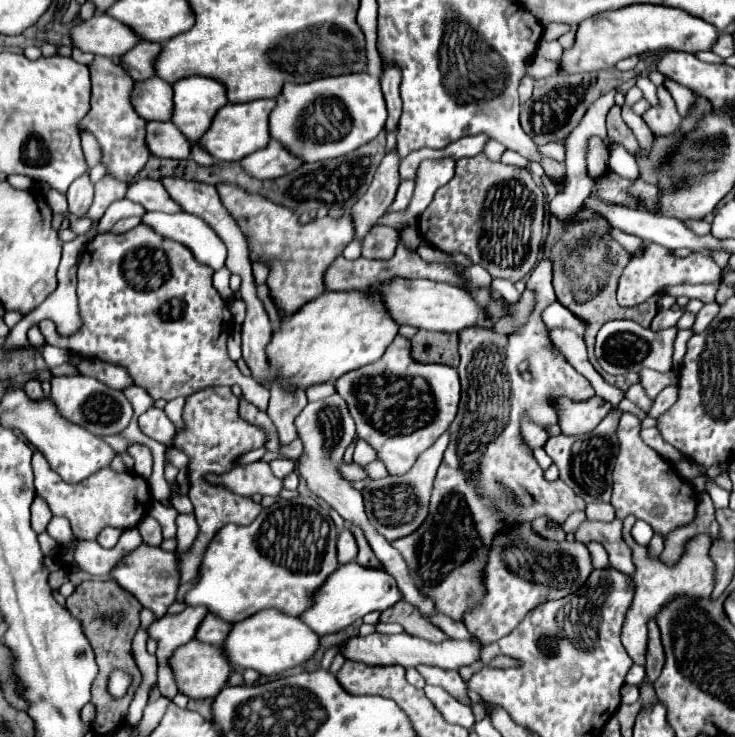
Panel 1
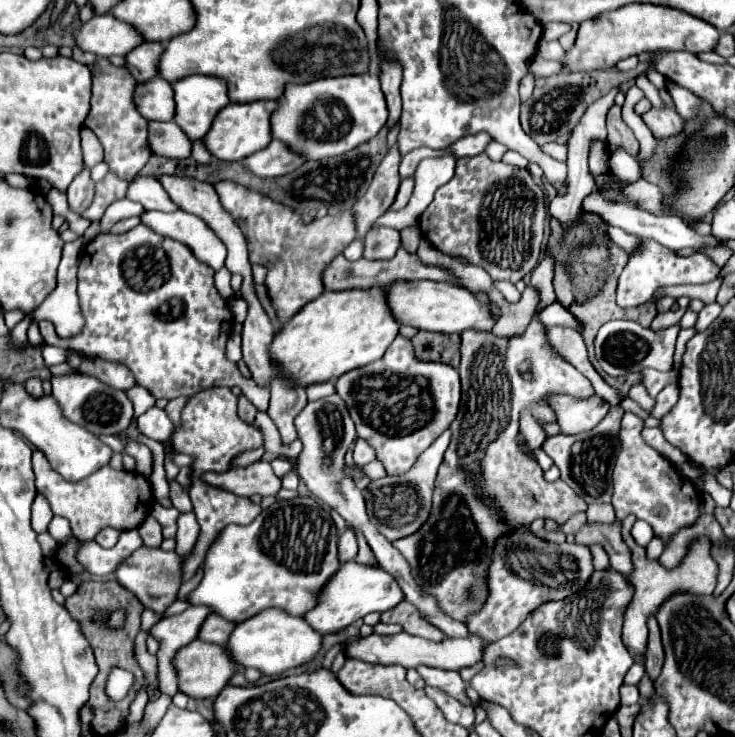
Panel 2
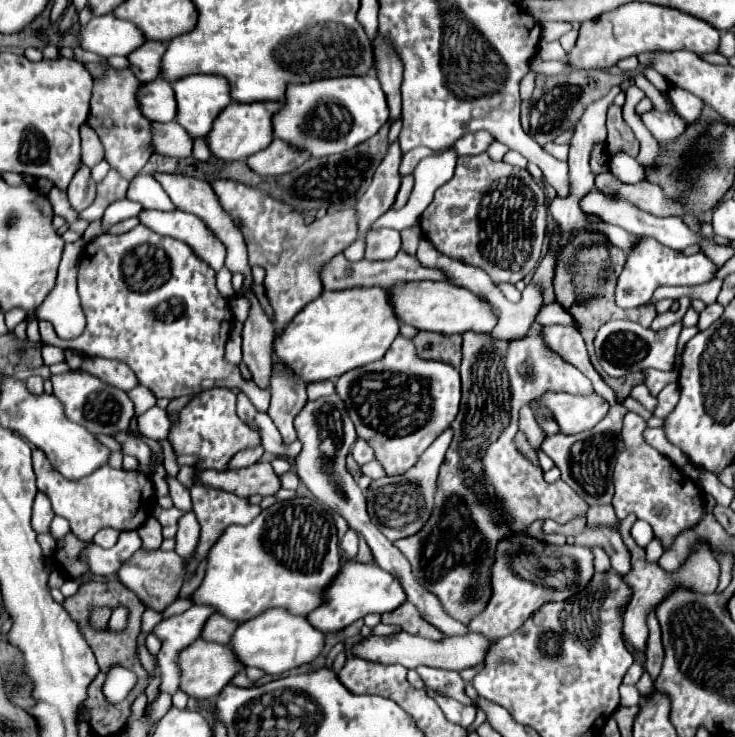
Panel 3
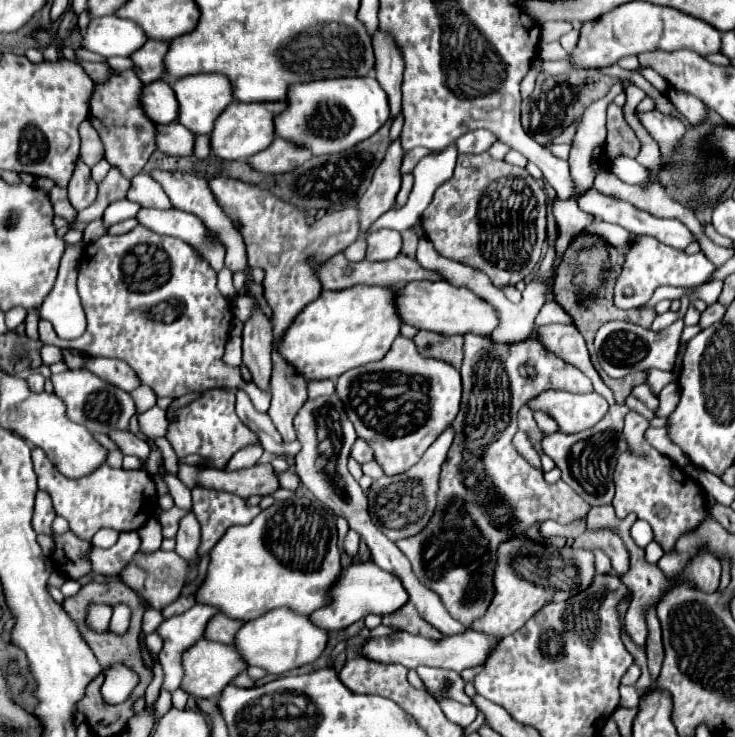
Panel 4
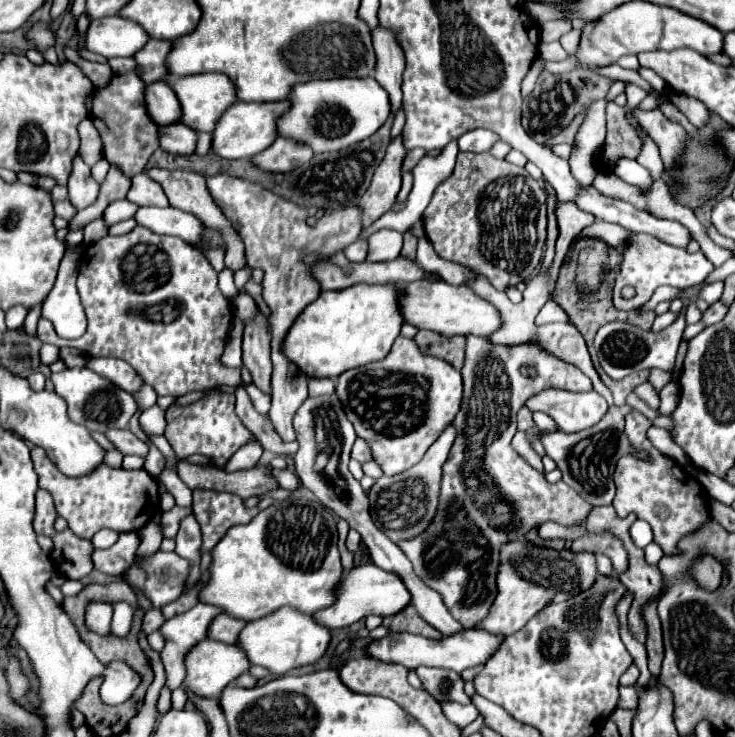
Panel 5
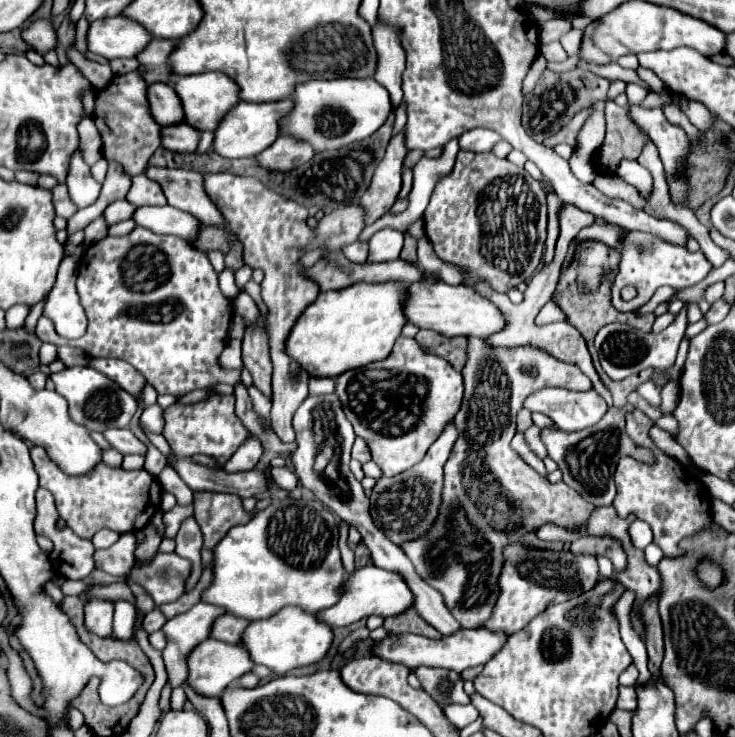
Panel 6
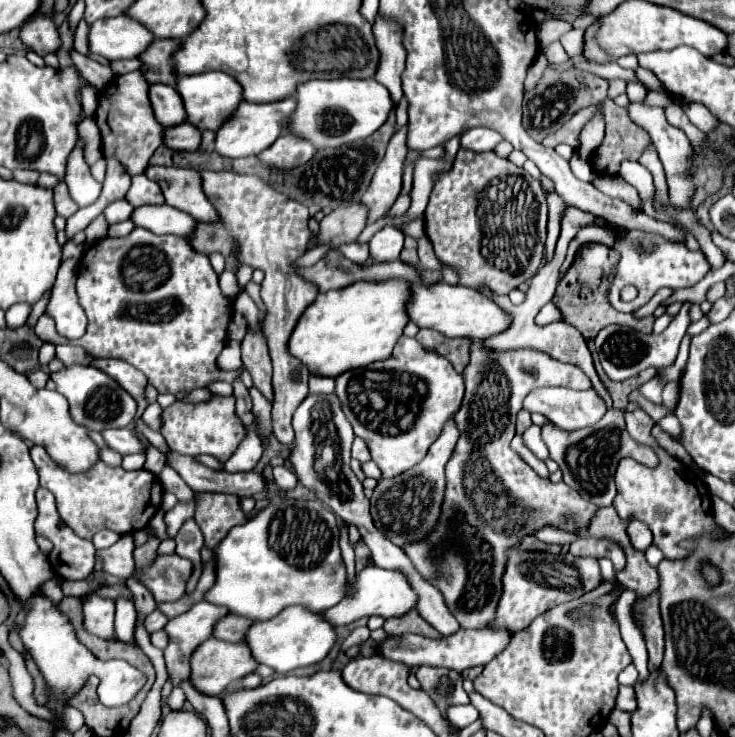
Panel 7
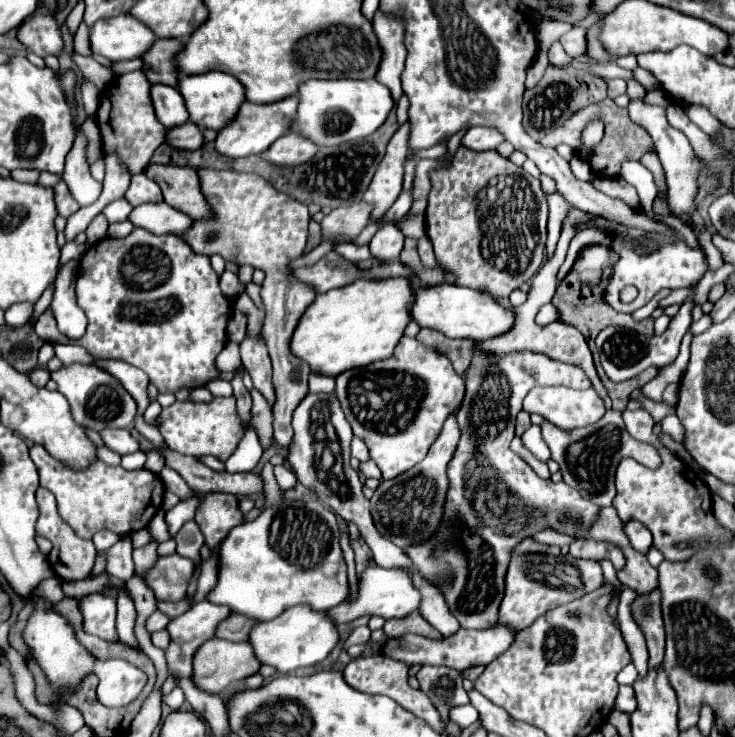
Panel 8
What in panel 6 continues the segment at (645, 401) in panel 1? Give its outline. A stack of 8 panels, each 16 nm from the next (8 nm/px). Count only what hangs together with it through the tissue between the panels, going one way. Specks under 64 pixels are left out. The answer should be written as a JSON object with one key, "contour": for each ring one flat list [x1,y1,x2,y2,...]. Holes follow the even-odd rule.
{"contour":[[646,382,646,384,640,384,636,388,636,392,650,404,650,406,660,406,660,388,656,388,652,382]]}

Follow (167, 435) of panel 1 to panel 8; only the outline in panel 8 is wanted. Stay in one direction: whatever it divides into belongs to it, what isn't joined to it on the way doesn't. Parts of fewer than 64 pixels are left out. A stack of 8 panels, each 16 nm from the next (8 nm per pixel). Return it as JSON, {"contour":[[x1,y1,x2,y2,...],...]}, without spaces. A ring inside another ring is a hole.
{"contour":[[152,402,152,404,146,408,146,412,144,412,144,420,146,420,152,428,158,428,158,416,160,416,160,412,162,412,162,406,160,406,158,402]]}

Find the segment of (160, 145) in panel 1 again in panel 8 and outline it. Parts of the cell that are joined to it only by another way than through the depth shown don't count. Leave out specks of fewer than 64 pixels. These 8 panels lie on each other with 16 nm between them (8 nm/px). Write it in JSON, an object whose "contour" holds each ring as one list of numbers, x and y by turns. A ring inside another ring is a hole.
{"contour":[[186,122,176,128,166,130,166,144,172,144,176,150,198,150,202,146,202,132,196,124]]}

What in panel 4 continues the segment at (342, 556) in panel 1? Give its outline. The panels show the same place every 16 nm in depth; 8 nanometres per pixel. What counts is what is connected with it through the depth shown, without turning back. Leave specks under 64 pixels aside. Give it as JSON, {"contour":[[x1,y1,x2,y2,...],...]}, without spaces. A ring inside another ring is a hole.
{"contour":[[348,530,348,534,344,536,342,548,344,548,344,552,346,552,350,558,354,558,354,556,358,554,358,540,360,540,360,536,358,536,354,530]]}

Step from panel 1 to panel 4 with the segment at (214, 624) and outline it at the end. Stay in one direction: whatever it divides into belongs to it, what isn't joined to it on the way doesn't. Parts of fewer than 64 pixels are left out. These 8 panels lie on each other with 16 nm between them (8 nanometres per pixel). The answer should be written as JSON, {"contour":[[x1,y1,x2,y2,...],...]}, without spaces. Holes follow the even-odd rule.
{"contour":[[216,614,212,616,212,620,208,622,208,628,204,630,204,638,206,640,216,640,220,644,230,644,236,630,242,626,244,622,238,622,238,620,232,620,224,614]]}

